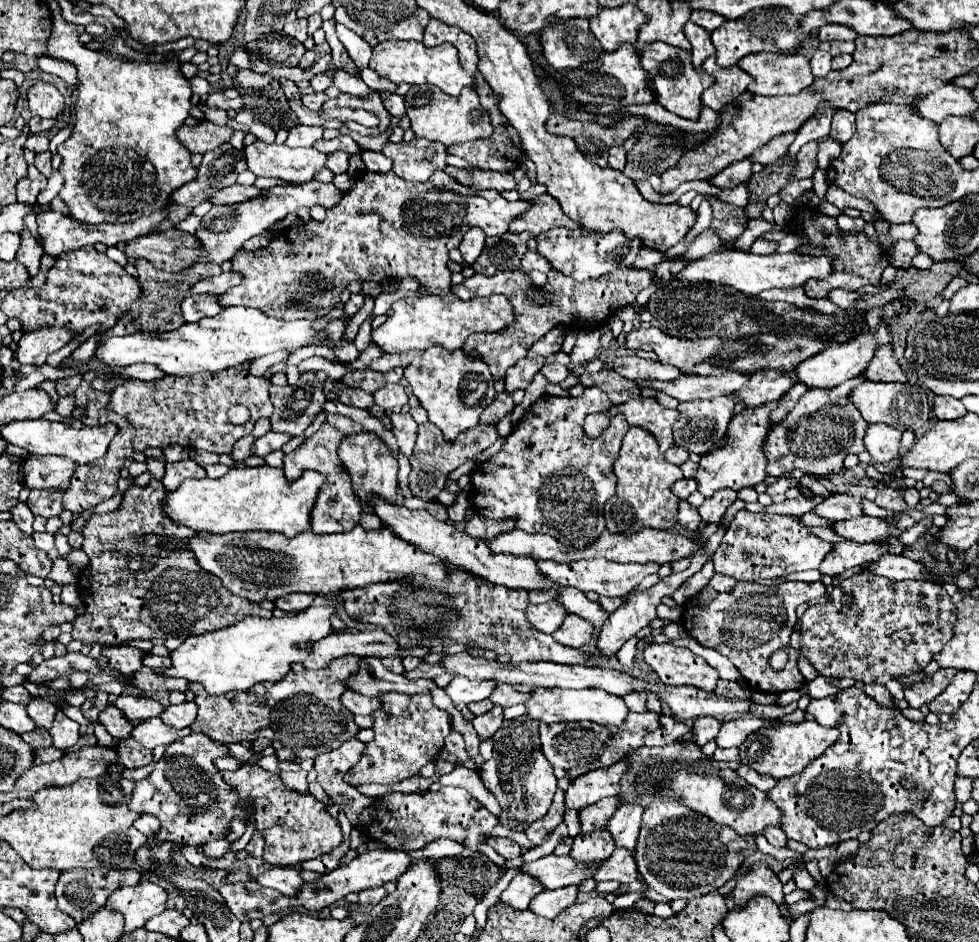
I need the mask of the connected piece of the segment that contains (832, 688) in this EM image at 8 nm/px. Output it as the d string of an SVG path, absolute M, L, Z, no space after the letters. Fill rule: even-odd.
M819 675L813 681L809 681L807 687L809 687L809 695L813 699L817 699L817 697L829 697L837 691L843 691L845 687L851 687L851 685L855 685L855 681L851 681L851 679L829 679L829 677Z

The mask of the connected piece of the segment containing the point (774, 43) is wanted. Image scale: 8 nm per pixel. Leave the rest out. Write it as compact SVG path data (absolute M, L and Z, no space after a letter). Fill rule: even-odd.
M769 7L769 9L755 9L747 13L745 17L739 17L735 21L727 21L717 31L711 33L713 45L717 49L717 63L721 67L733 67L741 57L749 53L759 51L771 51L771 53L793 53L797 49L797 43L805 37L805 17L789 15L787 9L781 7Z

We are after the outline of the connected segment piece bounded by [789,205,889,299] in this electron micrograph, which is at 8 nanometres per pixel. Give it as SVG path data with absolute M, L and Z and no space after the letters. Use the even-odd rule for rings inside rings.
M805 205L793 213L793 219L789 221L789 233L797 235L805 241L803 245L799 245L799 249L797 249L799 253L833 255L833 275L829 275L829 279L809 279L809 283L805 283L805 287L803 287L805 295L811 299L825 299L829 295L829 291L833 291L837 287L857 291L865 285L879 285L881 273L889 265L887 255L875 243L871 243L865 235L841 231L837 227L837 217L829 217L809 205Z

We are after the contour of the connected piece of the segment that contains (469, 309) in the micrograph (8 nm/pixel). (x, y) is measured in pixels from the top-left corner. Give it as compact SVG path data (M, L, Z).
M453 293L431 295L431 297L407 297L393 303L393 317L373 331L373 343L377 343L387 353L403 353L411 349L423 351L425 347L445 347L447 351L457 351L463 347L465 339L473 333L495 333L511 327L517 317L513 315L513 305L505 295L491 295L481 299L463 301Z

